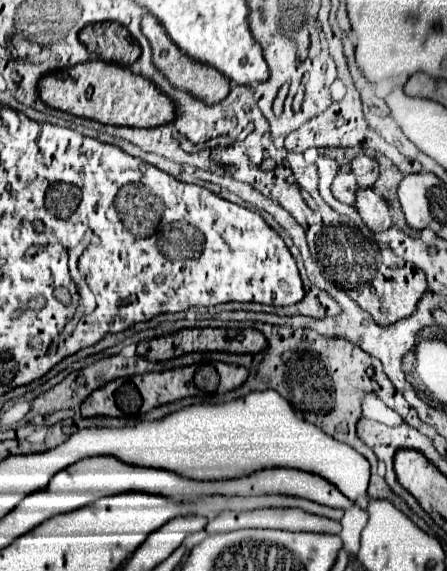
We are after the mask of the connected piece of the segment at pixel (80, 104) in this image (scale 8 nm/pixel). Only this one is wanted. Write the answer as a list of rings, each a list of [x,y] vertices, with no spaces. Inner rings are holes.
[[[86,60],[82,64],[66,68],[64,72],[48,72],[38,82],[38,96],[44,104],[74,114],[82,118],[90,118],[102,124],[116,124],[116,126],[136,126],[136,128],[150,128],[162,126],[174,118],[174,104],[168,100],[158,88],[142,76],[132,74],[132,70],[108,64],[102,60]],[[92,86],[92,96],[86,96],[86,88]]]

